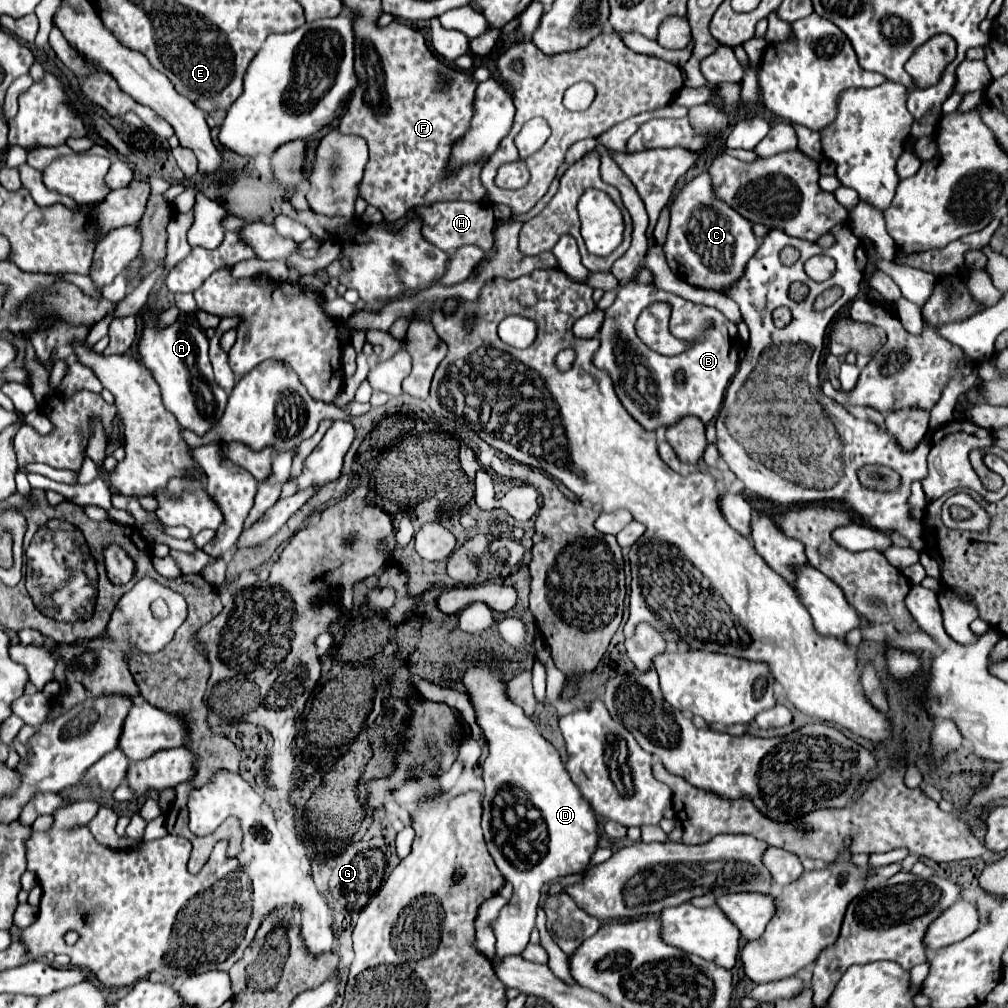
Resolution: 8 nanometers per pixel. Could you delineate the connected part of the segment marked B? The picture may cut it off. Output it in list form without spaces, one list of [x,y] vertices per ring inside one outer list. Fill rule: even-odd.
[[[634,277],[630,281],[624,281],[622,287],[618,287],[618,297],[616,297],[614,305],[606,309],[606,321],[604,321],[598,337],[600,337],[600,349],[594,355],[594,365],[598,369],[606,369],[612,375],[616,395],[620,397],[624,409],[648,431],[654,431],[656,427],[674,425],[678,419],[682,419],[686,415],[696,415],[704,423],[708,423],[720,411],[726,387],[728,387],[732,375],[736,373],[740,361],[739,349],[741,348],[741,341],[738,341],[736,325],[732,325],[720,311],[716,311],[712,307],[706,307],[706,305],[696,305],[696,303],[682,299],[682,297],[673,293],[656,289],[656,287],[652,288],[651,285],[640,284]],[[659,301],[672,305],[672,319],[670,319],[670,332],[672,335],[678,337],[678,339],[692,341],[690,349],[686,349],[684,353],[674,355],[674,357],[666,357],[666,355],[660,355],[660,353],[648,349],[638,339],[638,335],[634,333],[634,323],[636,323],[640,311],[644,307]],[[678,369],[682,369],[684,375],[686,375],[684,383],[674,381],[674,373]]]

